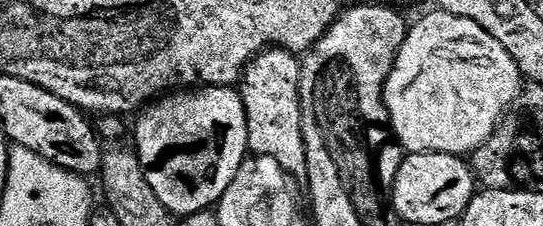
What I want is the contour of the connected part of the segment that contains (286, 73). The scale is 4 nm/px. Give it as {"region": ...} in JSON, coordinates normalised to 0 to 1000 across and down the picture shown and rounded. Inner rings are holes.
{"region":[[[495,212],[479,235],[449,310],[438,403],[457,527],[457,646],[471,690],[495,690],[538,779],[565,783],[567,704],[556,593],[552,482],[554,270],[521,212]]]}

